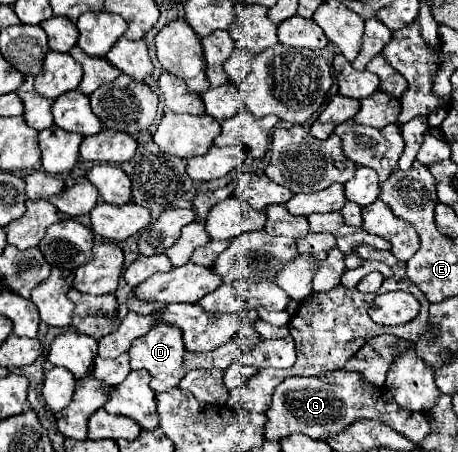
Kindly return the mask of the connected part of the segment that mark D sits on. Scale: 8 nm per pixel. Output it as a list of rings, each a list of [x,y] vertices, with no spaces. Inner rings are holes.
[[[155,323],[151,327],[151,331],[139,339],[133,341],[131,349],[129,349],[129,357],[131,357],[131,369],[147,369],[151,373],[151,389],[155,393],[167,391],[171,387],[177,387],[179,381],[187,375],[187,369],[181,365],[183,361],[183,333],[181,329],[169,325],[169,323]]]

